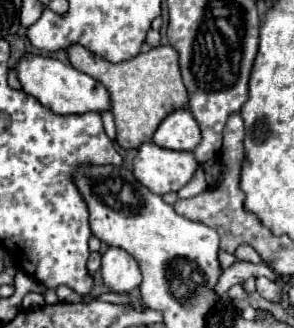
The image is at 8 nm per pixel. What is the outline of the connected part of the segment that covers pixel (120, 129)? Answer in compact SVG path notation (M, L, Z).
M82 45L68 47L68 59L72 67L78 71L98 79L108 91L112 99L112 115L116 121L116 143L122 149L136 149L142 143L152 141L156 127L176 109L188 109L188 91L184 87L178 51L170 45L158 45L148 53L140 53L138 57L122 63L110 63Z

